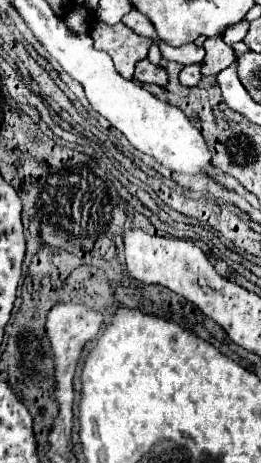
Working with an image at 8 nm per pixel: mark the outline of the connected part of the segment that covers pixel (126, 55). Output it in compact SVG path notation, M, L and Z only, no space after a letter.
M94 18L90 24L90 36L94 38L94 48L108 52L114 60L116 70L124 78L132 78L132 80L134 80L136 62L146 58L148 48L154 42L146 36L138 36L134 30L126 28L124 24L114 24L108 28L106 24Z

